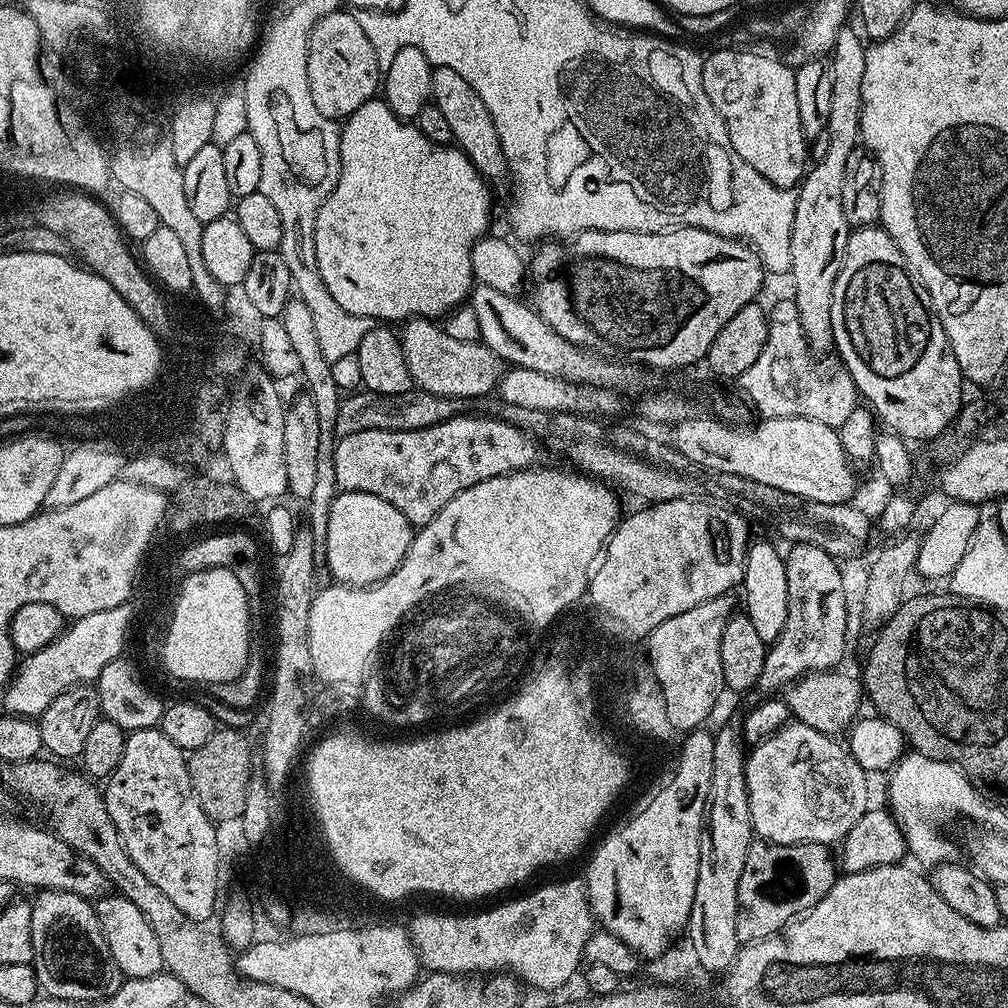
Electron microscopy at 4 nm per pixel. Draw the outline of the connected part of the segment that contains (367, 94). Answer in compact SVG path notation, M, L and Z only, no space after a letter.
M337 10L326 14L312 28L308 35L308 57L306 74L310 82L310 98L326 118L340 122L358 106L377 95L382 69L374 58L374 46L362 26L358 26L355 15L348 10Z

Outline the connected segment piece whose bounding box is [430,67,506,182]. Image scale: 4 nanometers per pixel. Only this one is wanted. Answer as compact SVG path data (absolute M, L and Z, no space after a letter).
M433 67L430 96L438 106L438 110L442 110L447 124L450 125L455 147L464 149L464 153L468 155L470 162L474 162L481 176L495 182L500 175L505 175L504 155L502 146L498 142L498 134L494 130L494 122L486 106L482 106L482 98L474 94L470 82L466 82L462 74L454 74L454 70Z

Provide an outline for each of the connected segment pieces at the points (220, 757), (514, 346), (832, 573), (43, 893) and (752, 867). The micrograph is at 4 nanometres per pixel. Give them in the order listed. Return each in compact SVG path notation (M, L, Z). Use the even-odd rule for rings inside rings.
M221 727L212 735L210 742L205 742L190 753L187 762L192 797L202 806L209 820L239 821L246 806L247 790L254 771L252 748L247 738L232 728Z
M482 284L473 287L470 303L474 315L478 317L480 340L487 348L494 350L494 354L500 357L505 365L538 370L538 374L562 378L571 384L611 388L617 394L632 392L644 384L646 372L643 367L623 360L614 360L566 342L562 334L558 334L536 313L531 303L523 304L516 296L502 294L502 290L494 290Z
M792 544L789 549L784 556L788 591L786 626L782 626L782 634L764 653L764 665L758 685L759 691L764 691L764 694L779 693L809 672L839 669L843 665L840 663L844 660L844 647L848 644L848 596L844 593L844 576L836 565L839 564L837 557L826 554L826 550L813 544Z
M53 888L37 891L35 896L36 900L31 901L32 917L30 918L30 938L34 946L31 965L36 969L40 992L45 996L78 1002L101 1000L112 996L122 982L122 973L118 964L114 962L113 955L110 954L110 946L106 946L106 938L96 917L93 901L78 894Z
M754 842L746 854L746 866L742 866L742 878L738 878L738 902L736 933L741 945L775 936L788 927L793 920L809 912L827 892L836 885L838 860L827 844L770 844Z

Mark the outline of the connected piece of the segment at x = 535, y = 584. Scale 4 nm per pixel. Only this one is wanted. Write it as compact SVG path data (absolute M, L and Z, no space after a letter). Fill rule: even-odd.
M540 467L486 478L486 482L478 482L478 486L470 486L450 498L436 517L413 535L398 570L377 584L353 586L332 582L329 588L320 588L310 606L307 640L315 679L321 685L335 680L360 680L364 668L368 668L368 660L372 660L372 652L378 652L376 644L380 644L380 636L390 634L396 616L400 616L408 604L416 604L424 592L432 592L432 588L440 588L440 584L452 584L452 580L500 580L500 584L508 584L508 588L520 592L524 608L528 608L536 620L548 620L552 612L560 612L576 592L587 593L590 573L622 519L620 500L599 478L576 470L563 472L560 468Z

